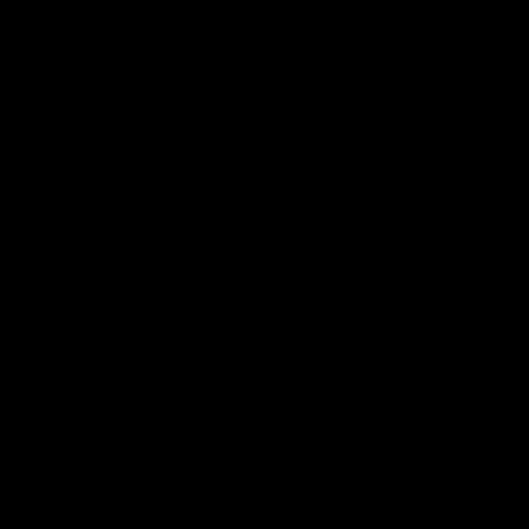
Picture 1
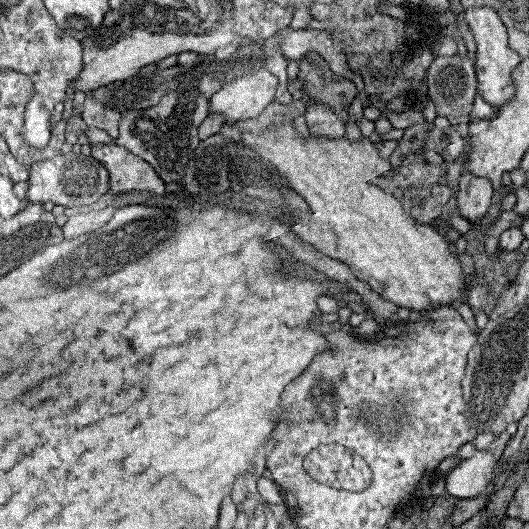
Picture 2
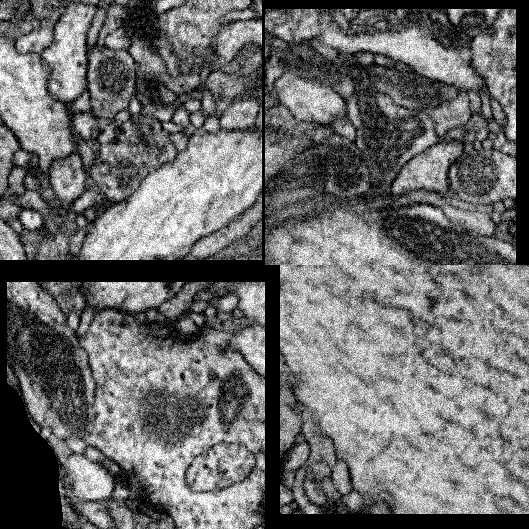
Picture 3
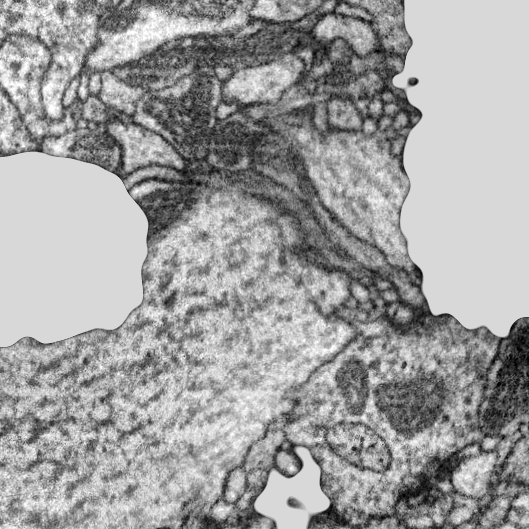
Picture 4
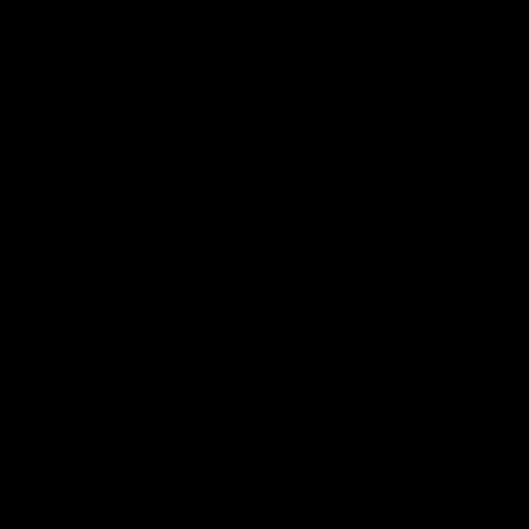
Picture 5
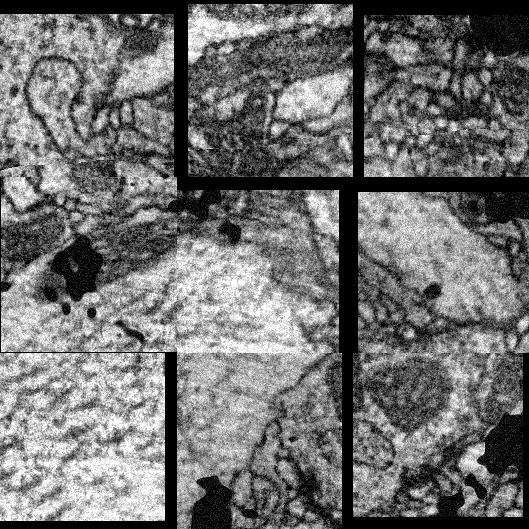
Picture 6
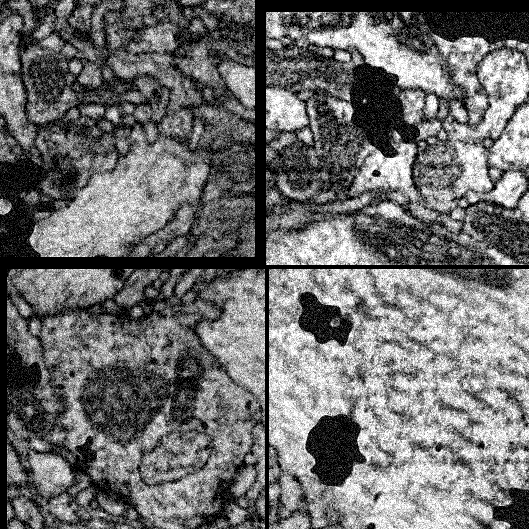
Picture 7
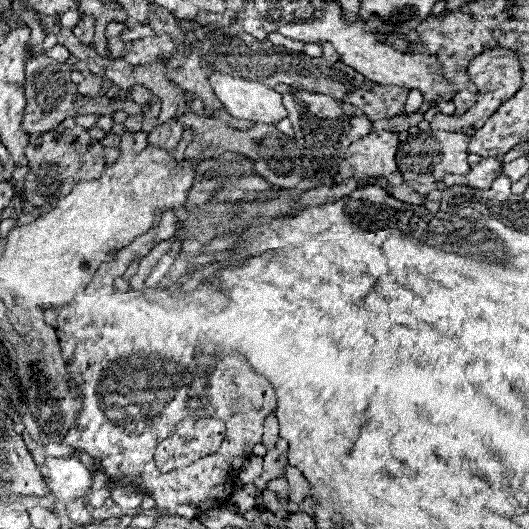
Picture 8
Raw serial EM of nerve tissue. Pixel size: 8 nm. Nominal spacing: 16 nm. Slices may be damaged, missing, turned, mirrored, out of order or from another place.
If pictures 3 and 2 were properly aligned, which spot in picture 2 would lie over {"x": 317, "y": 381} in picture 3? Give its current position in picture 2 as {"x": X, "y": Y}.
{"x": 248, "y": 418}

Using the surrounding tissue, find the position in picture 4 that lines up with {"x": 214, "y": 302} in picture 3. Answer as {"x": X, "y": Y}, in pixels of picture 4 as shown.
{"x": 375, "y": 292}

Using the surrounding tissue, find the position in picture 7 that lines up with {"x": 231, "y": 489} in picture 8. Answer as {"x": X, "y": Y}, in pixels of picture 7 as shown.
{"x": 222, "y": 505}

